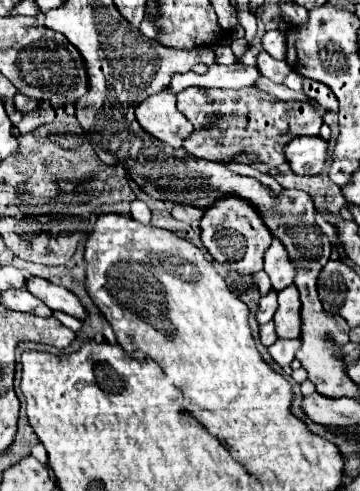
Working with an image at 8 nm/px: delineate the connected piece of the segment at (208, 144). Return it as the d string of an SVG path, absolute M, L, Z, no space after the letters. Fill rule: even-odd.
M254 86L239 90L212 88L205 91L199 88L186 88L186 92L178 94L178 110L188 118L192 116L190 120L194 122L194 132L182 144L188 154L214 162L234 160L252 164L260 172L266 172L266 168L280 166L286 160L284 148L292 138L302 134L316 136L322 126L322 114L316 106L294 100L282 102ZM214 122L220 140L214 140L212 136Z

